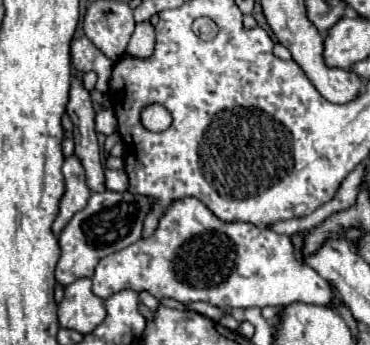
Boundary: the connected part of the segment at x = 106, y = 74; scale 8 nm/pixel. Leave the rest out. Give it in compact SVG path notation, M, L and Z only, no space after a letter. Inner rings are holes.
M87 36L71 42L71 64L73 64L75 72L95 70L97 72L97 86L95 88L99 92L109 90L113 62L103 52L99 52Z

